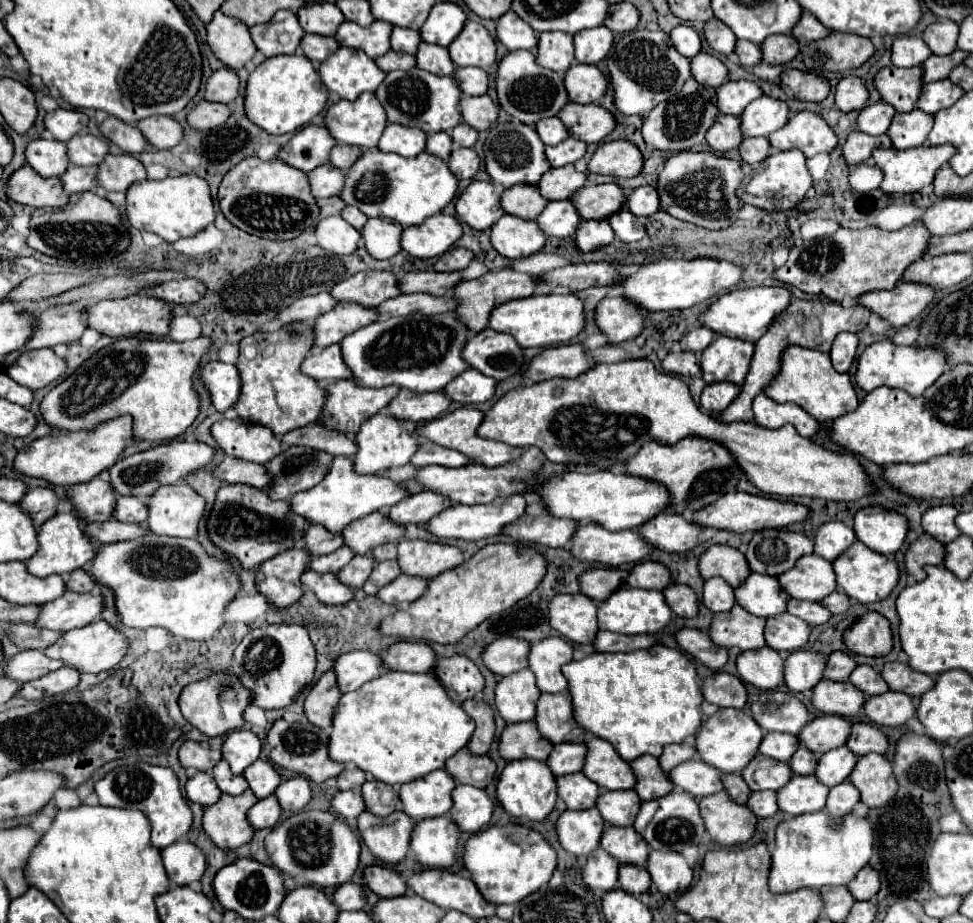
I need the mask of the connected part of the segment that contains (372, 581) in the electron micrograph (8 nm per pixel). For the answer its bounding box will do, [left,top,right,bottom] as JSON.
[362,561,402,595]

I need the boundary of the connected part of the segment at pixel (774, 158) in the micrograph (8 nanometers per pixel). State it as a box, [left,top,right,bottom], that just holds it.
[738,151,812,213]

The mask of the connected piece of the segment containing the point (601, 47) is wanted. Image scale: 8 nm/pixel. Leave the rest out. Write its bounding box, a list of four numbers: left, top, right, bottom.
[574,27,614,65]

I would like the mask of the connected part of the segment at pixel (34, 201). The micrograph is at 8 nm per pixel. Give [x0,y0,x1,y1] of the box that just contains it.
[6,165,68,207]

